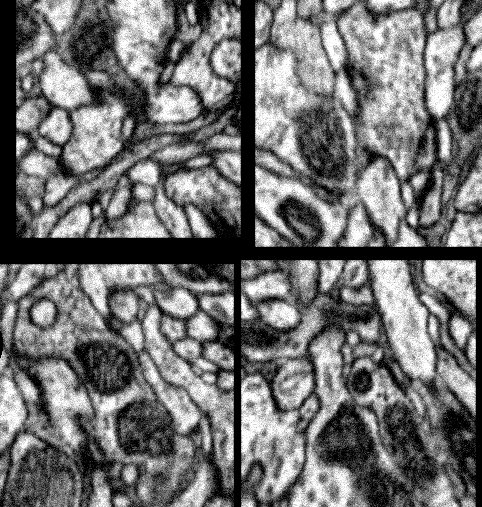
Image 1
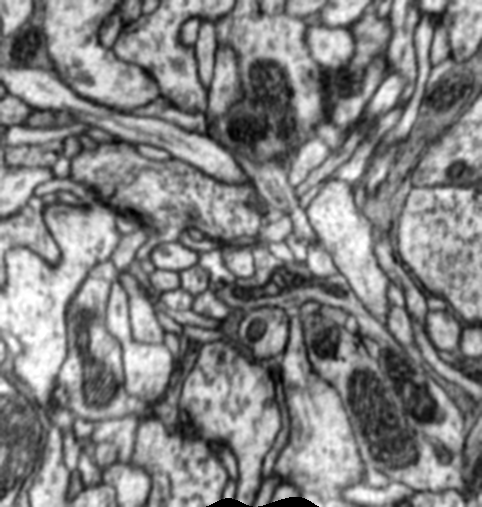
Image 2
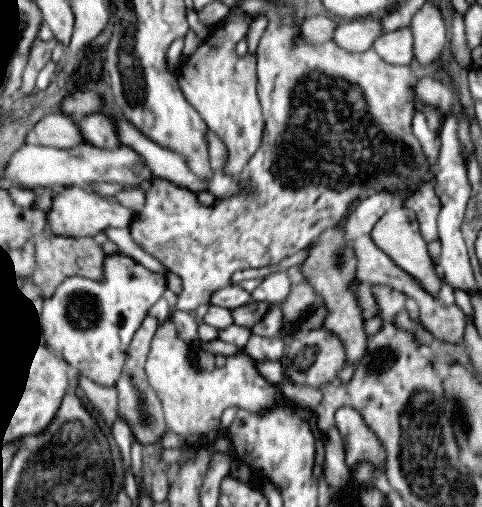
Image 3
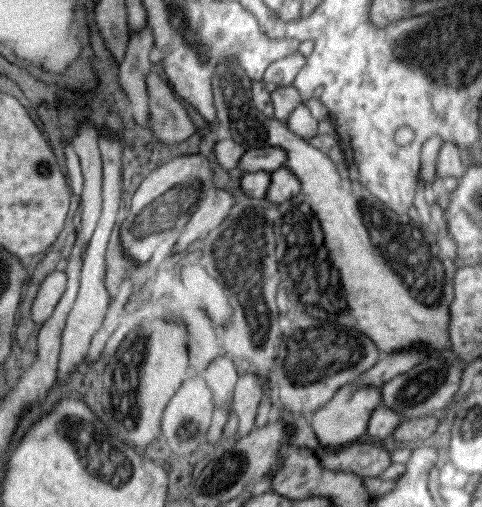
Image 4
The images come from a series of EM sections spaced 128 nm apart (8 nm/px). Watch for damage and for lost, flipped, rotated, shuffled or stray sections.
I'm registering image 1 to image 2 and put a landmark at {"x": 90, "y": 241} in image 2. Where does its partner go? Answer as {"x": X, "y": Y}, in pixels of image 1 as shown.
{"x": 109, "y": 291}

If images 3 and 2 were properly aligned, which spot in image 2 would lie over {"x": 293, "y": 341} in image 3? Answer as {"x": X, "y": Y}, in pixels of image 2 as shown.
{"x": 251, "y": 305}

